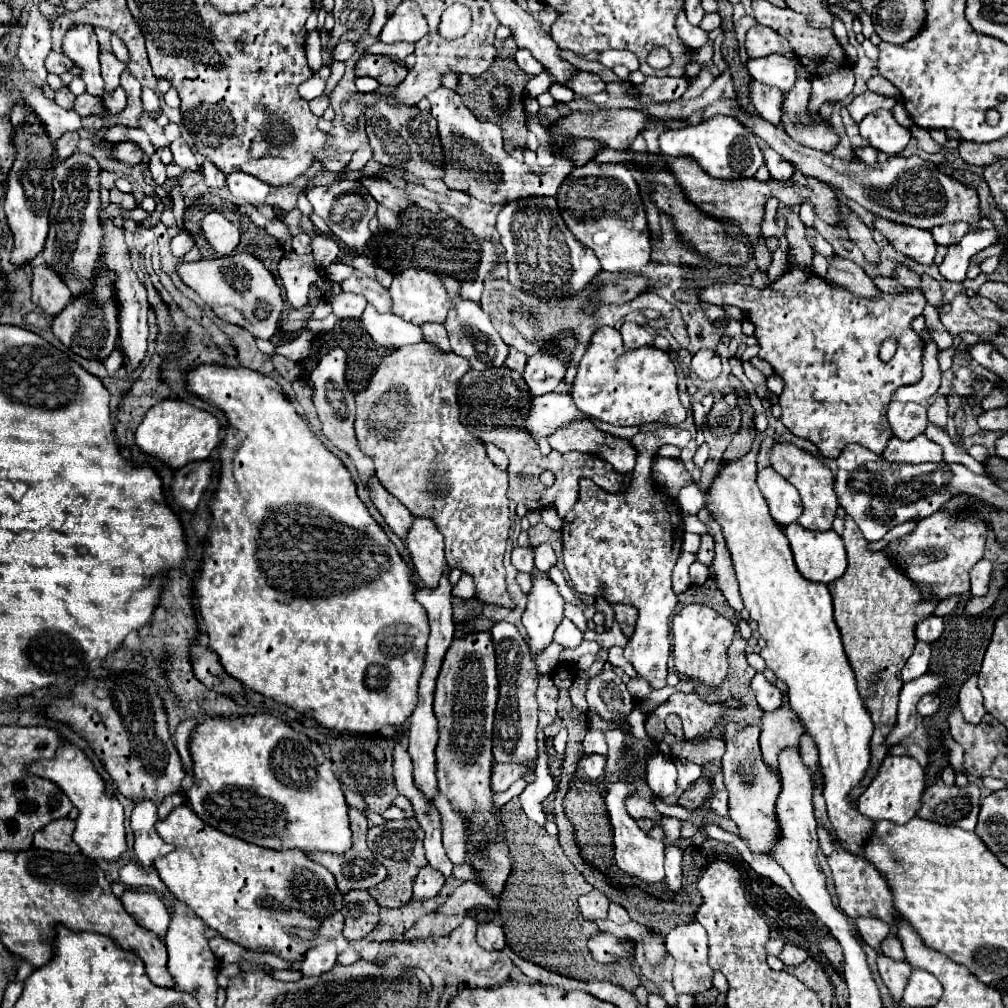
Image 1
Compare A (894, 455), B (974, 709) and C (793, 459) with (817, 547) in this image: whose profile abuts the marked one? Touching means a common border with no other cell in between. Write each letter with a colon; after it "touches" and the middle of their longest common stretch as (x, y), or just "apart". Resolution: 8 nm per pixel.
A: apart
B: apart
C: touches (811, 529)

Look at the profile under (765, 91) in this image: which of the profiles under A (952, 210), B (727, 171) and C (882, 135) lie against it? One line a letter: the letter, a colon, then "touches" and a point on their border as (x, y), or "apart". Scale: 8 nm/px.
A: touches (765, 119)
B: apart
C: apart

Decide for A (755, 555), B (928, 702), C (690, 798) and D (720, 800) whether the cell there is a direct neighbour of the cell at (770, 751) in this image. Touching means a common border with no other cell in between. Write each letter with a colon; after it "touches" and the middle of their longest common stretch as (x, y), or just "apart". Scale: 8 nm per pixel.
A: touches (797, 715)
B: apart
C: apart
D: apart

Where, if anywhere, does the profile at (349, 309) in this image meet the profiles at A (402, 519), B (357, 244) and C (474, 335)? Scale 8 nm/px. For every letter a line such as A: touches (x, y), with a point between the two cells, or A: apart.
A: apart
B: apart
C: apart

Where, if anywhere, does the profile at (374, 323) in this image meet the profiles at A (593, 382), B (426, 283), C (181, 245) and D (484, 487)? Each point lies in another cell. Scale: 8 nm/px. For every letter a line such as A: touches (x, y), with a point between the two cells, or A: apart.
A: apart
B: touches (405, 319)
C: apart
D: touches (382, 346)

